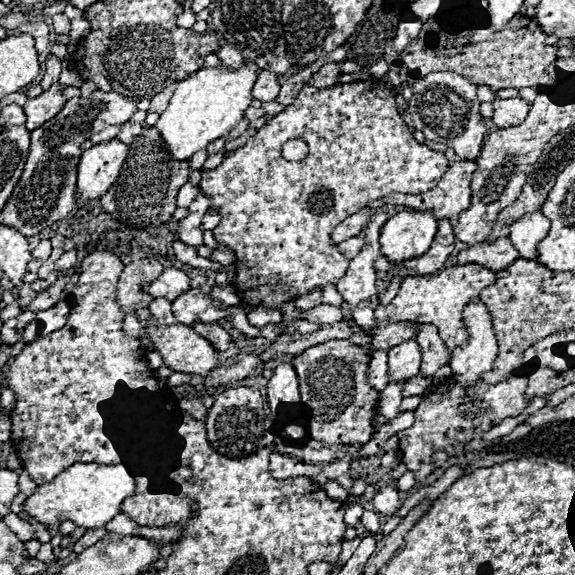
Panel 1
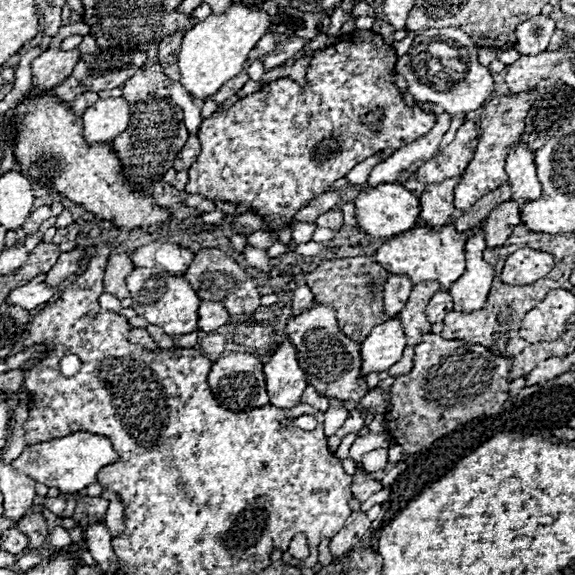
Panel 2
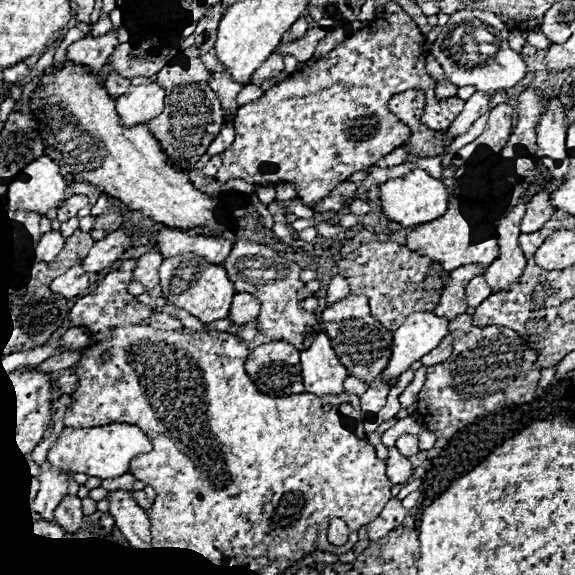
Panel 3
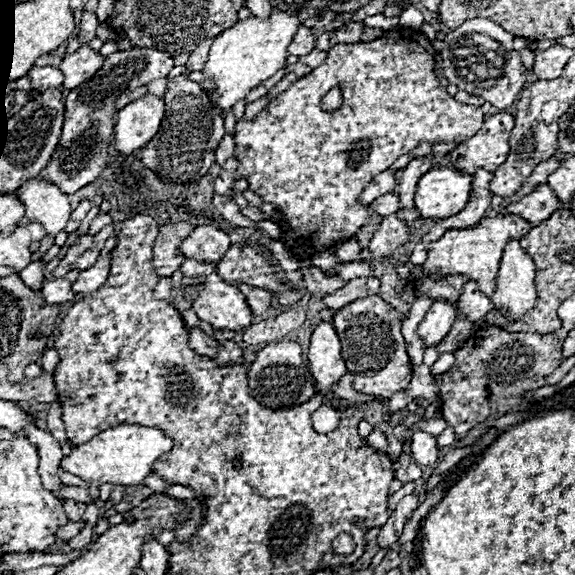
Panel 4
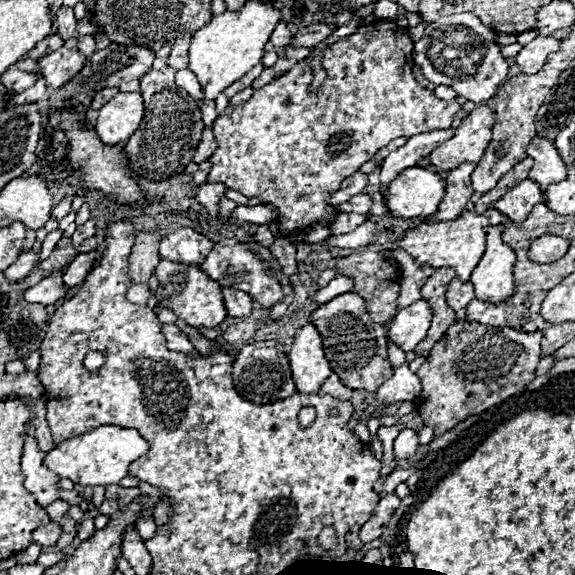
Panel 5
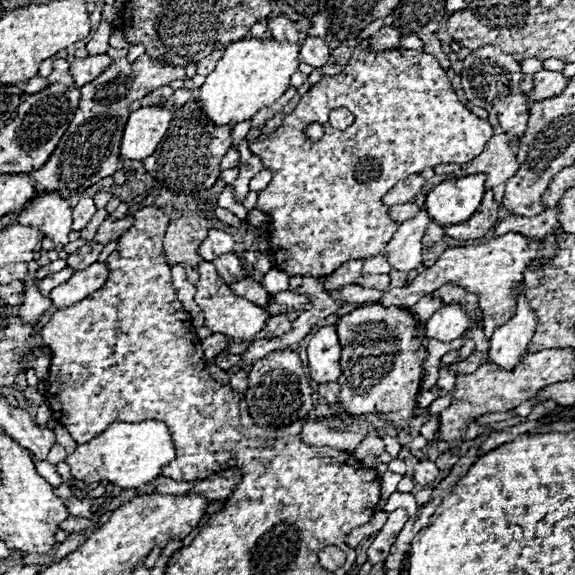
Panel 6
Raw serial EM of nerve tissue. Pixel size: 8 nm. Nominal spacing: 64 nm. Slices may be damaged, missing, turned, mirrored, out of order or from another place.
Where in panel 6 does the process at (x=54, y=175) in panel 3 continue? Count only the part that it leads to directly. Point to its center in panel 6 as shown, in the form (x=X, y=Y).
(x=51, y=214)

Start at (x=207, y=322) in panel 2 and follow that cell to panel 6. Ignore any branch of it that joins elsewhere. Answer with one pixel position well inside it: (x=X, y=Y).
(x=248, y=288)

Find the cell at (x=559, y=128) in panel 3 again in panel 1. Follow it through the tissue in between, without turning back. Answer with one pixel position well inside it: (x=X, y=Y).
(x=527, y=234)

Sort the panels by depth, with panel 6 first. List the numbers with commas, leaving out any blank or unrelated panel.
6, 1, 4, 5, 2, 3

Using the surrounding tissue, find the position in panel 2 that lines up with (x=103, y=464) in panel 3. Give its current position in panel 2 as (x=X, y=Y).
(x=67, y=476)

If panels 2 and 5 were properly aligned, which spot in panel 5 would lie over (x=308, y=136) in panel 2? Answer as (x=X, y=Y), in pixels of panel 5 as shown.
(x=326, y=124)

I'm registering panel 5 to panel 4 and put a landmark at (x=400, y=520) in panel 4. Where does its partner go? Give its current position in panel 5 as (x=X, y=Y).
(x=384, y=515)

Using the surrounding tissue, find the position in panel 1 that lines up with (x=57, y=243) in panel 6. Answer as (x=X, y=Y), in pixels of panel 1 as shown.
(x=14, y=285)

